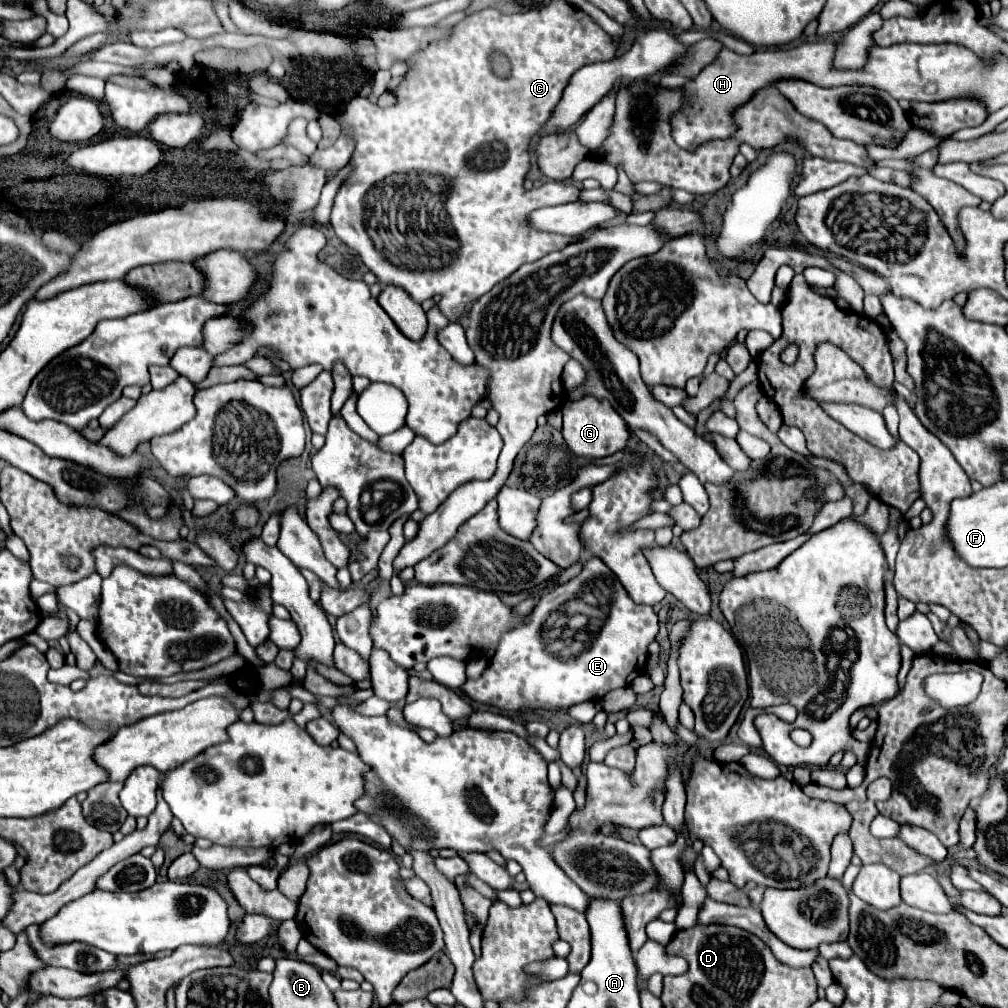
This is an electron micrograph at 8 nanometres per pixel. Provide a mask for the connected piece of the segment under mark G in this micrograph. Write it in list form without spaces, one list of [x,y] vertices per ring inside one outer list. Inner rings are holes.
[[[584,396],[576,402],[566,402],[560,410],[562,410],[562,416],[564,416],[562,436],[568,444],[568,448],[576,456],[604,458],[604,456],[612,456],[614,452],[618,452],[626,446],[626,440],[630,436],[630,428],[624,424],[622,416],[618,416],[614,412],[614,408],[608,404],[608,400],[598,400],[594,396]]]

